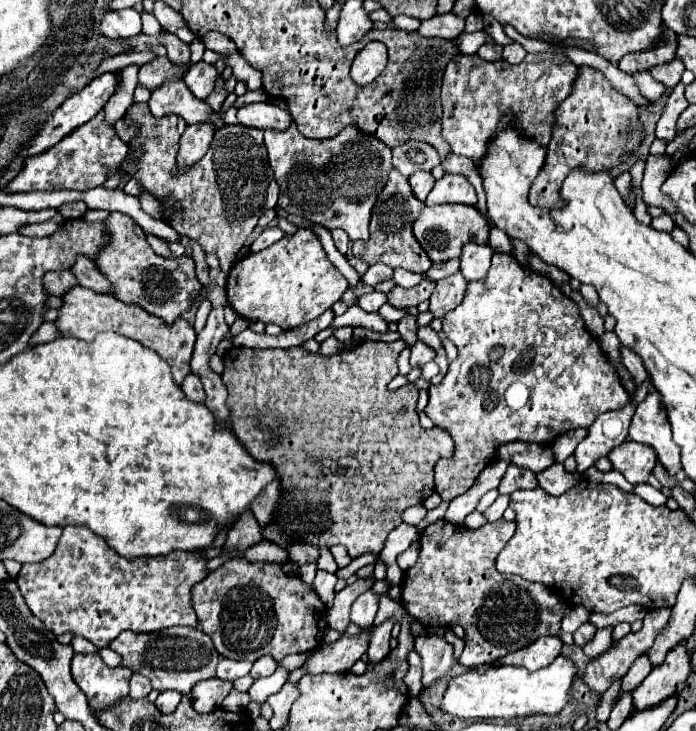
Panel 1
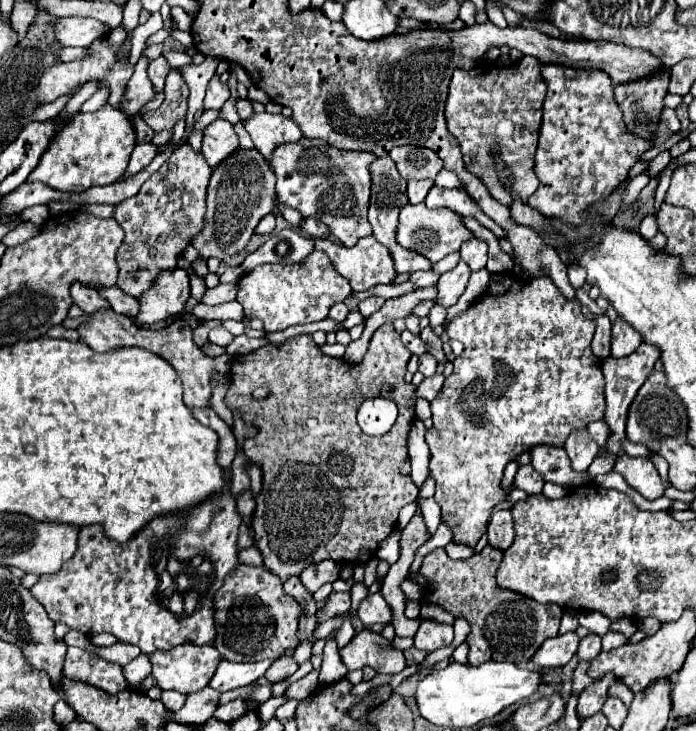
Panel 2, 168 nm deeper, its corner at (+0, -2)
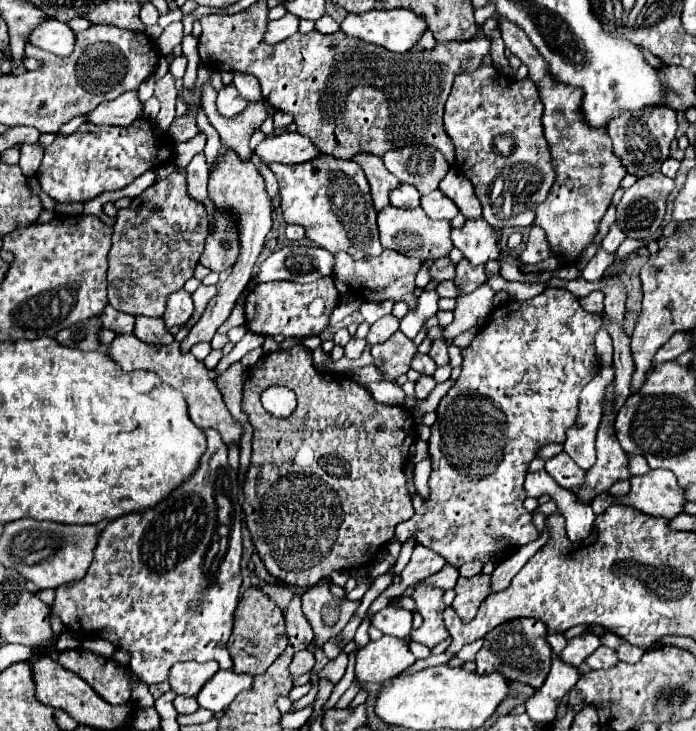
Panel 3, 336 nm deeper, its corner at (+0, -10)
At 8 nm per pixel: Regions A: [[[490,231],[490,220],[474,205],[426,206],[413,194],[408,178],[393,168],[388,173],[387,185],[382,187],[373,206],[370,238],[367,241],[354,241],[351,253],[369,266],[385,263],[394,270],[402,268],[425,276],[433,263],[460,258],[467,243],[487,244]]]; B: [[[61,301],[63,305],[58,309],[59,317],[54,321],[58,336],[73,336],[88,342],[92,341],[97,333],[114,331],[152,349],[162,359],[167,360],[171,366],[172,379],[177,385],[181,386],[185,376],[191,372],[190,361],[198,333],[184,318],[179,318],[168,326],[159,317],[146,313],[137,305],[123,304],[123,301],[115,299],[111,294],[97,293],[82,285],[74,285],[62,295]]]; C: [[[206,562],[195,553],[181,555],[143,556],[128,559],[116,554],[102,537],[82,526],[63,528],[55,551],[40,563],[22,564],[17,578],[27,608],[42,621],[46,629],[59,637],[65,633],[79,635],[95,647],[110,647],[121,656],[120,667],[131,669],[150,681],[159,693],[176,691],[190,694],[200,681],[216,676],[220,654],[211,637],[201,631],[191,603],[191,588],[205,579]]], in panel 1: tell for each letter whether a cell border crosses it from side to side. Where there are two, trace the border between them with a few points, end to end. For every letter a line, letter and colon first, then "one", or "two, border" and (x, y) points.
A: two, border (426, 206), (420, 211), (411, 225), (411, 231), (432, 263)
B: one
C: two, border (197, 626), (171, 625), (157, 631), (143, 633), (126, 629), (109, 646)

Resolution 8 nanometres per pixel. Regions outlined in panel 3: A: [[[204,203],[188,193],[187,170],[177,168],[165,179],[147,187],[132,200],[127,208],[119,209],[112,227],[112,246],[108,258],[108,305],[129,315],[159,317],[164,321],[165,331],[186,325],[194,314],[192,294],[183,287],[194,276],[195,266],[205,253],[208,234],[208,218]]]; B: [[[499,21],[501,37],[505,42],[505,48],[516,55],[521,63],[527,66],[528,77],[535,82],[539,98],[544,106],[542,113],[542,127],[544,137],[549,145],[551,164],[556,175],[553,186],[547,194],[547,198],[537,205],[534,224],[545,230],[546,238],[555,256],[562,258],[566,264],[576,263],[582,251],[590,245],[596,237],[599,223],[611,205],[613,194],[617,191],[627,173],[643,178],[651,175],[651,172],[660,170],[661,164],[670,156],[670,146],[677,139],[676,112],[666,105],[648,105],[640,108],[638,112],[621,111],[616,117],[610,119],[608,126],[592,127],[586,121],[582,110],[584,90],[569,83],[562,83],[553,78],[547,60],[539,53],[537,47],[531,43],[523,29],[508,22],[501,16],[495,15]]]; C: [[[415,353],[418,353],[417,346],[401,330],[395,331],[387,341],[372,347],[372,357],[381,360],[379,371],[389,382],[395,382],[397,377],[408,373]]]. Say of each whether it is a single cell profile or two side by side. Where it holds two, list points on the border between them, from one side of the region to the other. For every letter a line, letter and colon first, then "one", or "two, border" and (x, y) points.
A: two, border (182, 288), (175, 290), (166, 298), (162, 317)
B: two, border (607, 126), (606, 131), (611, 140), (612, 151), (621, 161), (627, 172)
C: one

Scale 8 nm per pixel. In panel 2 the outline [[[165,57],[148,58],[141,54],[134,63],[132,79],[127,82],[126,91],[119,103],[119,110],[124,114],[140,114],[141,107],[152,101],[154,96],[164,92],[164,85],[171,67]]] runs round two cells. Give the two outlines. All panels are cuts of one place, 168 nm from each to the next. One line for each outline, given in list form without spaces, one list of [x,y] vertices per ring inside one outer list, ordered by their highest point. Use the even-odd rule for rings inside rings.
[[[141,54],[140,59],[134,63],[132,79],[127,82],[126,91],[119,103],[119,110],[124,114],[140,114],[141,107],[152,101],[156,96],[151,80],[148,76],[148,66],[152,59]]]
[[[163,56],[158,59],[153,59],[148,66],[149,80],[151,80],[156,94],[164,92],[166,78],[171,71],[171,67],[165,59]]]

